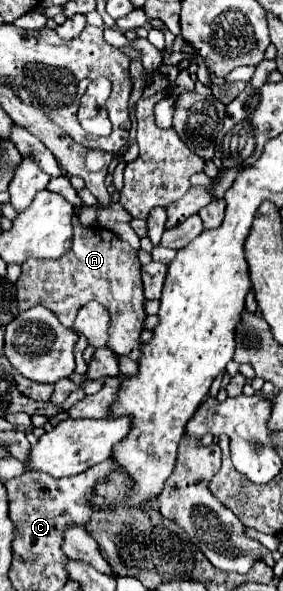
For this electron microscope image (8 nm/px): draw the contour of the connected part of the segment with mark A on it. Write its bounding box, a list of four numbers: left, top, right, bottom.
[16,215,144,357]

